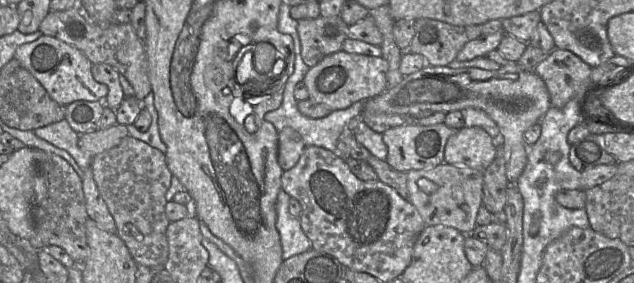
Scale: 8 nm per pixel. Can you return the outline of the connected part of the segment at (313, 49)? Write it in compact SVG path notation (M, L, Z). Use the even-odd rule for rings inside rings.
M340 16L299 20L297 33L304 63L311 68L327 55L342 50L348 27Z

